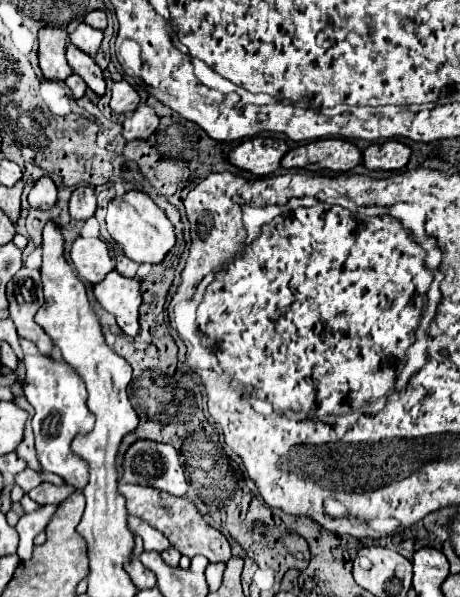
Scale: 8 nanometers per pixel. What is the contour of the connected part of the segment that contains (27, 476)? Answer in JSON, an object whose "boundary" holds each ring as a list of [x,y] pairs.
{"boundary":[[[26,468],[24,472],[20,472],[20,474],[16,476],[16,484],[18,484],[22,490],[26,490],[26,492],[30,492],[32,488],[36,488],[36,486],[42,484],[42,482],[52,482],[52,484],[56,484],[56,482],[58,482],[58,476],[56,476],[56,474],[50,474],[50,472],[38,474],[38,472],[30,470],[30,468]]]}

